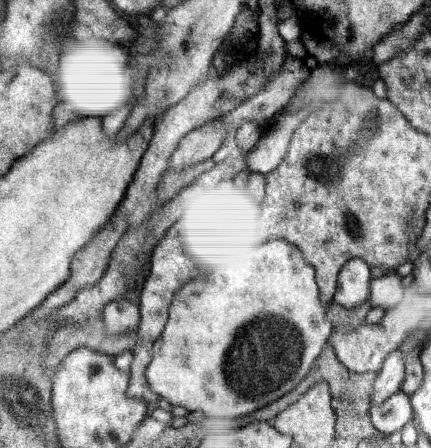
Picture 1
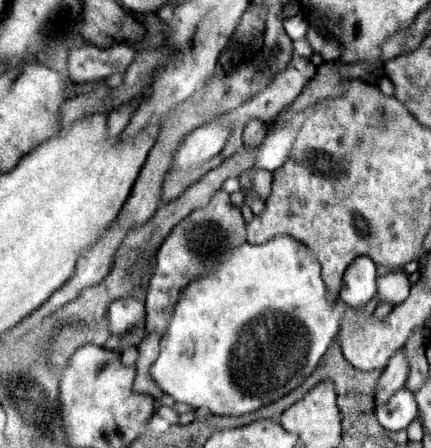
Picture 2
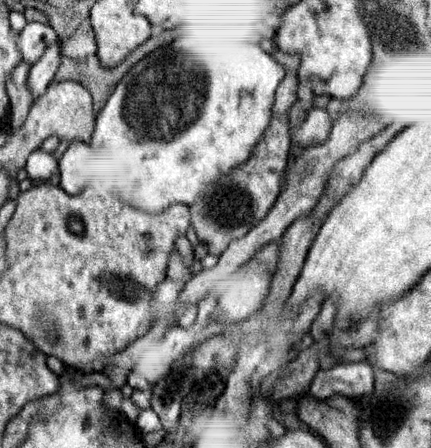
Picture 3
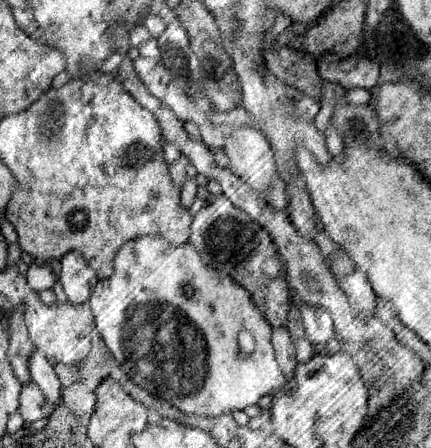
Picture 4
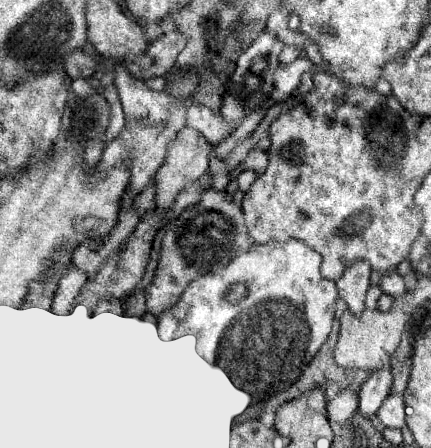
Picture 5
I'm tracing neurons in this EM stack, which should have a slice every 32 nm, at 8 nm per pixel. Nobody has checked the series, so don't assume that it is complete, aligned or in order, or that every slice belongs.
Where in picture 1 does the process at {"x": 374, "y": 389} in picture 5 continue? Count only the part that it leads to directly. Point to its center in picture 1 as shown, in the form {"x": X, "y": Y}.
{"x": 390, "y": 383}

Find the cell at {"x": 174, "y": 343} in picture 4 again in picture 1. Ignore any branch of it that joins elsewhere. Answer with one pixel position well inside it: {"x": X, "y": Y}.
{"x": 242, "y": 333}

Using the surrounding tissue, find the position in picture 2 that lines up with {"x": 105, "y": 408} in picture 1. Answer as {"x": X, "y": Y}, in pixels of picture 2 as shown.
{"x": 111, "y": 406}

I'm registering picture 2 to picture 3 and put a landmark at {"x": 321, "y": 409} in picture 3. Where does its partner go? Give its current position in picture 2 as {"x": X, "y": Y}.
{"x": 121, "y": 34}

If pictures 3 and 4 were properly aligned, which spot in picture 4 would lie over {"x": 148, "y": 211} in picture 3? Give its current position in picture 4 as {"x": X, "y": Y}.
{"x": 149, "y": 236}

